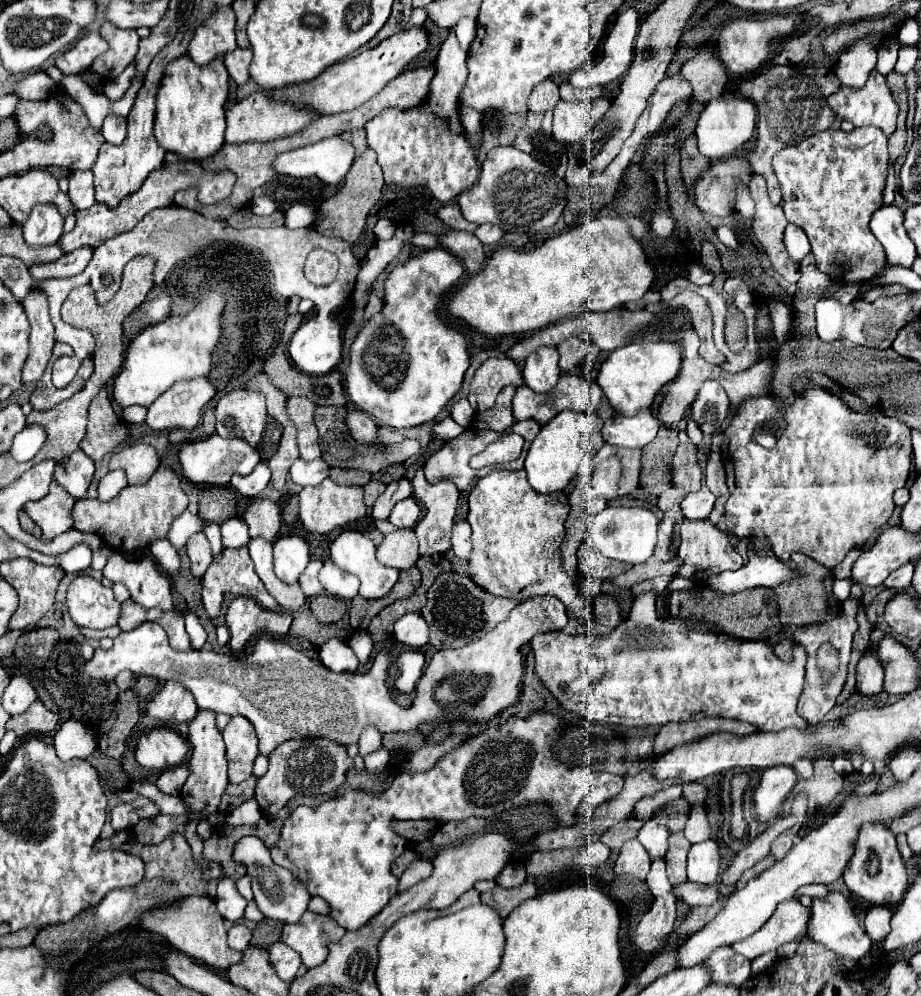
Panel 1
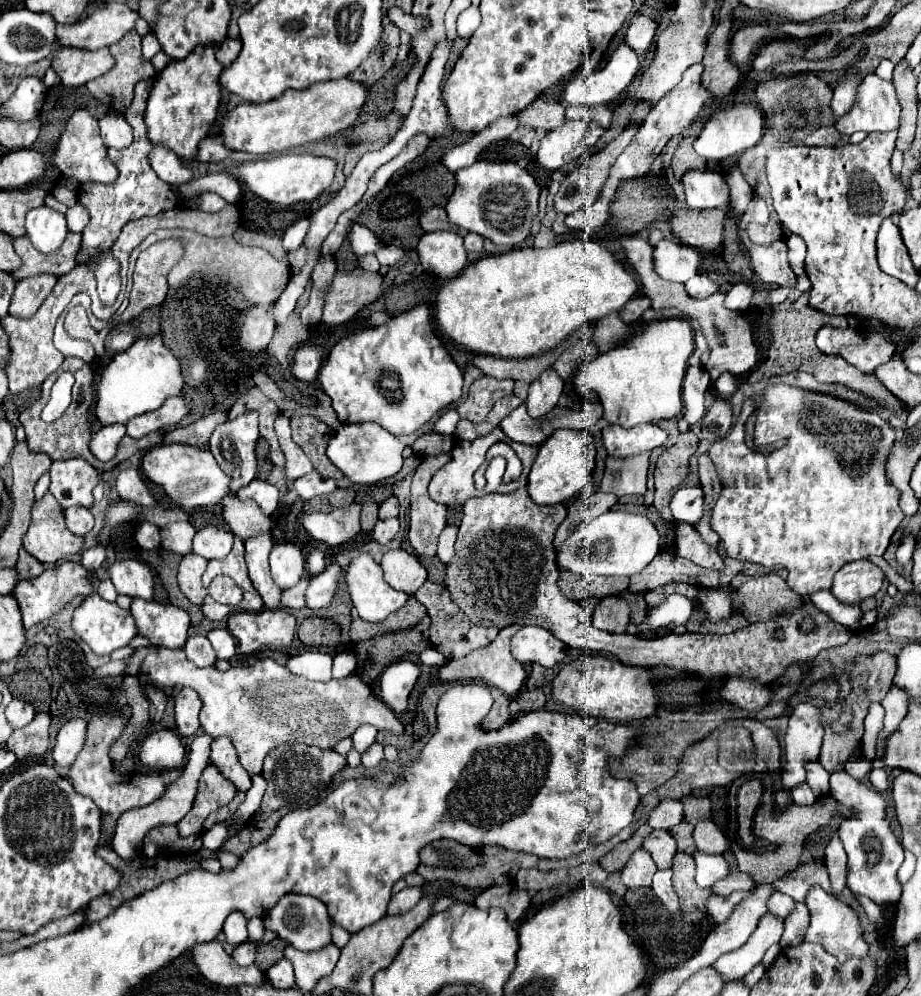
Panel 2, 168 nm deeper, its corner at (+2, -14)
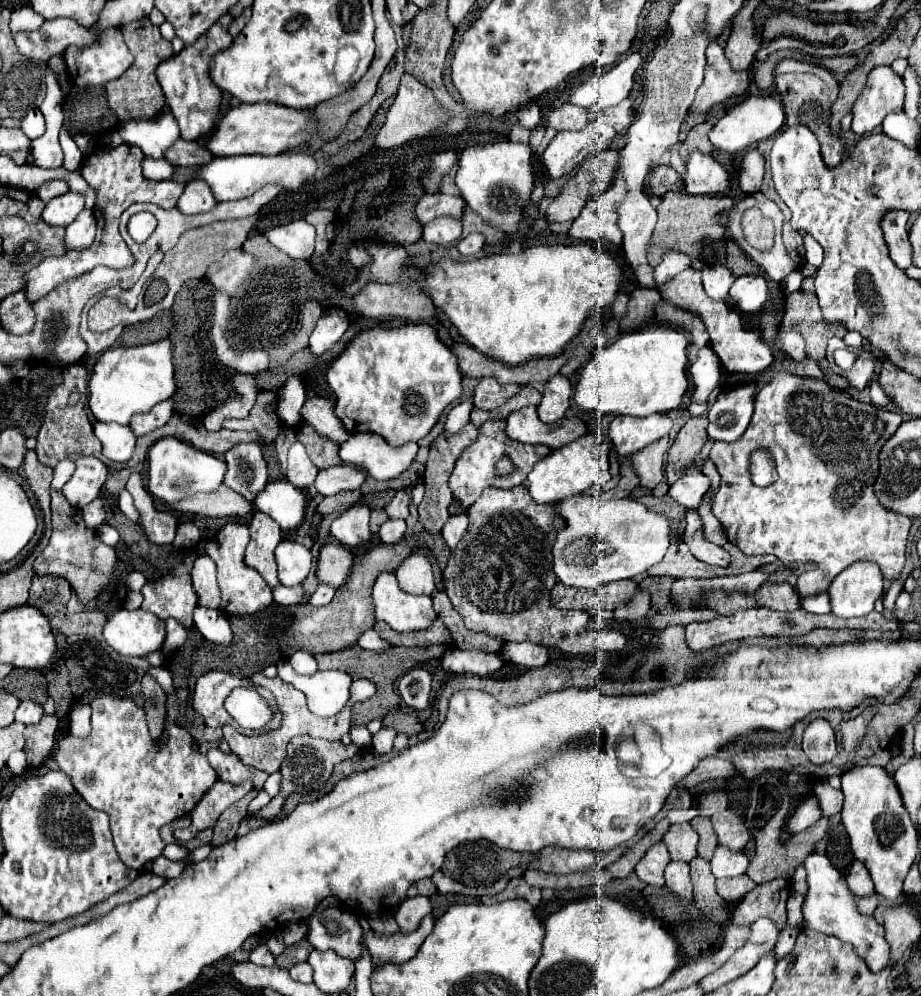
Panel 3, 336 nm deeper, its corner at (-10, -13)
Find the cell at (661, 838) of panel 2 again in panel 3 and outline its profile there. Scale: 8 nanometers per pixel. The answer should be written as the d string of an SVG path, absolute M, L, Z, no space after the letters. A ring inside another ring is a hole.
M689 823L671 825L663 837L663 843L667 845L667 851L671 855L671 861L685 861L685 863L689 863L697 855L695 851L697 841L699 837Z

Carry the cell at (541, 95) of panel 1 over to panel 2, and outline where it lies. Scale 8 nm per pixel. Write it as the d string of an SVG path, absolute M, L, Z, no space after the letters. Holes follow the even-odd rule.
M562 97L558 100L535 100L523 112L517 114L521 126L527 128L541 128L541 130L555 130L565 122L565 105Z

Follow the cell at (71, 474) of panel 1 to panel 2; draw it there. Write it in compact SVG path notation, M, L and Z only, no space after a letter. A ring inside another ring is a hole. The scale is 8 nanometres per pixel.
M83 458L59 460L51 464L49 492L63 508L93 506L93 488L99 484L99 472Z

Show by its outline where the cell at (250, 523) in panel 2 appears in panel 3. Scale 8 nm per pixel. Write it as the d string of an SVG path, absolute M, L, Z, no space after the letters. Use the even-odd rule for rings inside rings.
M221 485L217 491L211 493L197 493L193 497L185 497L183 501L171 505L171 509L207 517L239 517L239 519L249 519L257 511L255 503L249 503L227 485Z

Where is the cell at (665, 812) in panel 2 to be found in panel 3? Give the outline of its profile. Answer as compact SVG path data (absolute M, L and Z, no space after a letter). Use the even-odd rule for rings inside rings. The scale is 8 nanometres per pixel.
M689 807L689 809L675 809L675 811L669 811L669 813L667 813L667 819L669 819L671 823L687 823L687 821L691 821L691 819L697 817L697 815L699 815L697 807Z

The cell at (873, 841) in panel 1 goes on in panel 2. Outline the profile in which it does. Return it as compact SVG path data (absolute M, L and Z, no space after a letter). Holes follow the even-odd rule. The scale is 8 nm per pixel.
M845 770L831 774L829 796L839 804L849 808L849 814L843 818L839 826L839 838L847 852L847 886L855 894L869 896L875 904L895 904L901 896L901 884L897 882L897 870L903 864L903 846L897 842L891 822L887 818L887 802L885 798L867 788L861 780L853 778Z

